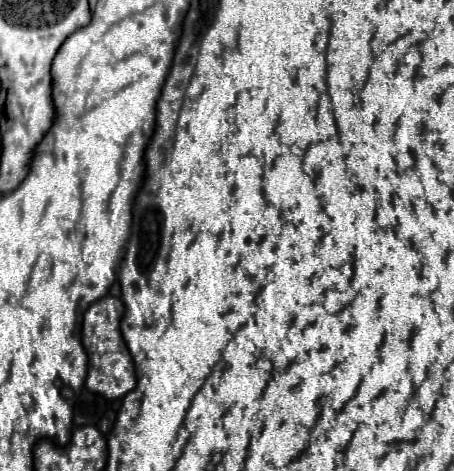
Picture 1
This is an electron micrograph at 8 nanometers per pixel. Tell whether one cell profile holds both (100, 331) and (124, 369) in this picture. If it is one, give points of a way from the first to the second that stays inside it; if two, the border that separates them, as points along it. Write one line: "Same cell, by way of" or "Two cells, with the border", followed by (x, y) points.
Same cell, by way of (117, 339), (123, 363)

